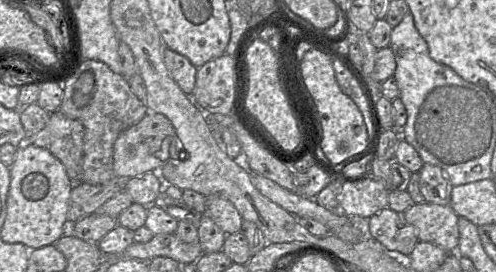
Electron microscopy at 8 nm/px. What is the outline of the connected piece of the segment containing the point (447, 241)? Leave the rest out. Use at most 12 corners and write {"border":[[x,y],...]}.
{"border":[[425,201],[403,216],[419,241],[449,253],[459,245],[459,216]]}

